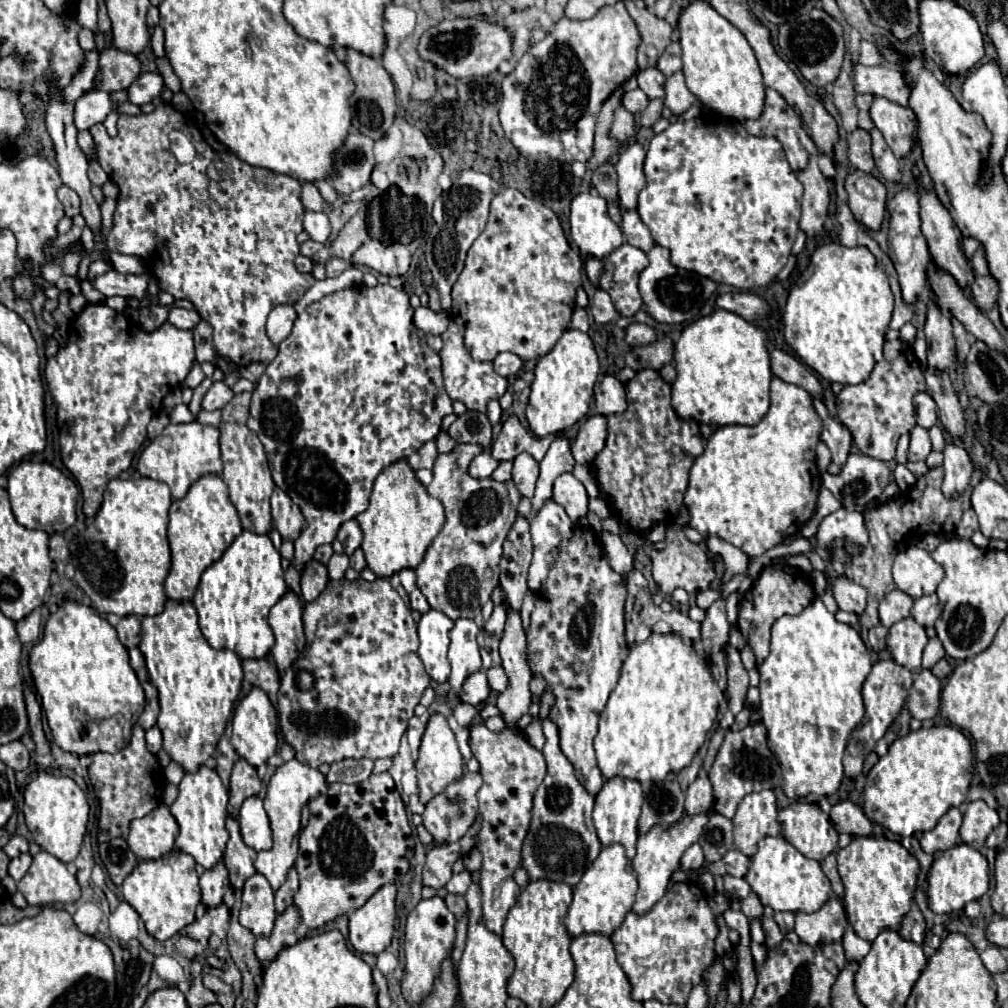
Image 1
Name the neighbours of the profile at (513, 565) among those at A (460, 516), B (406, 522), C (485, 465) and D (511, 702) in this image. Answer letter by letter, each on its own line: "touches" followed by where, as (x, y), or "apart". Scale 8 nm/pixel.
A: touches (502, 550)
B: apart
C: apart
D: touches (513, 610)

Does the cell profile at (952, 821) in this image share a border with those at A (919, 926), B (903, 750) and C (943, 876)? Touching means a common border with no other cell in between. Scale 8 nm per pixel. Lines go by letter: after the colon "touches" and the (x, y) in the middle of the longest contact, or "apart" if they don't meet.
A: apart
B: touches (940, 818)
C: touches (946, 850)

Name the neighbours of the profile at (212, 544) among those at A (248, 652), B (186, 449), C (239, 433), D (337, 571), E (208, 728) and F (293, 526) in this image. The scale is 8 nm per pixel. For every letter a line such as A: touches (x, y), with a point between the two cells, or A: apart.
A: touches (212, 564)
B: touches (194, 482)
C: touches (232, 502)
D: apart
E: touches (179, 601)
F: apart

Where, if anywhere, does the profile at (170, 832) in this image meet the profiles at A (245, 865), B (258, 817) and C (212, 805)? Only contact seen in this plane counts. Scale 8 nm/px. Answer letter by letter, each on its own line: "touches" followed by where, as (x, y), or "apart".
A: apart
B: apart
C: touches (177, 823)

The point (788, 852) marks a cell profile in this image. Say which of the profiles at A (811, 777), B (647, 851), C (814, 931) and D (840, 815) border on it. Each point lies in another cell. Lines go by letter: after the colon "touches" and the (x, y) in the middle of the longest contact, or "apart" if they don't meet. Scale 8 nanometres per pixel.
A: apart
B: apart
C: touches (815, 910)
D: apart

